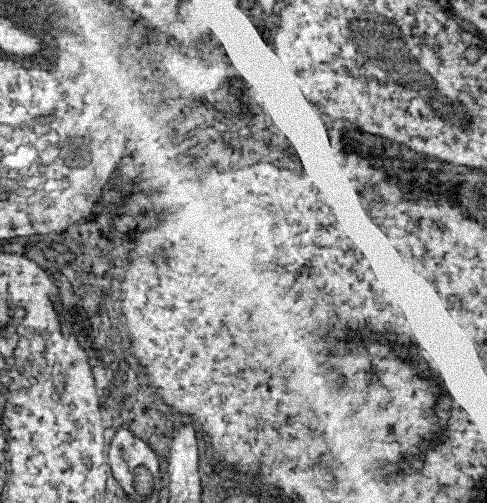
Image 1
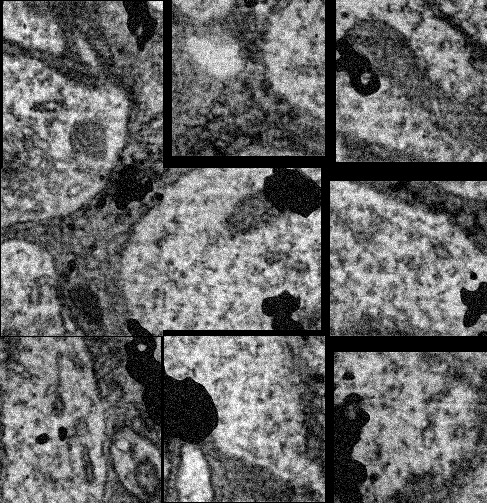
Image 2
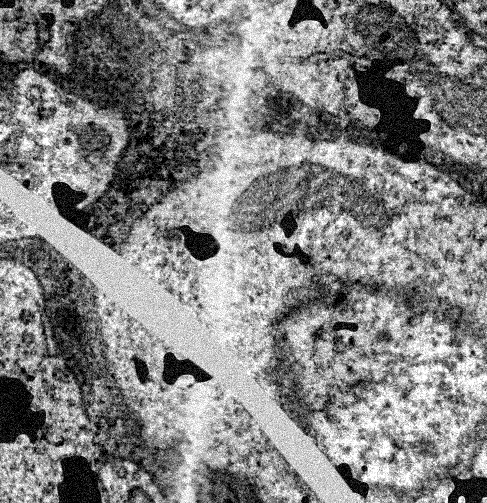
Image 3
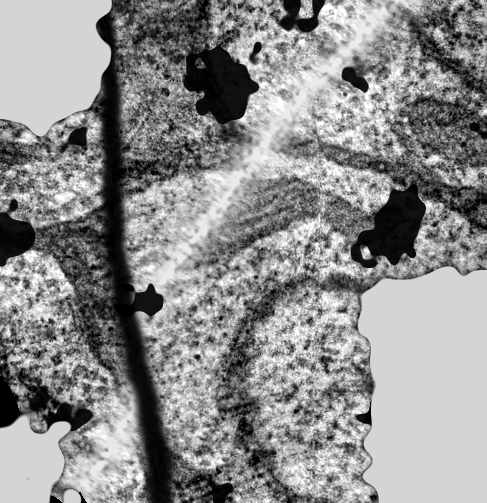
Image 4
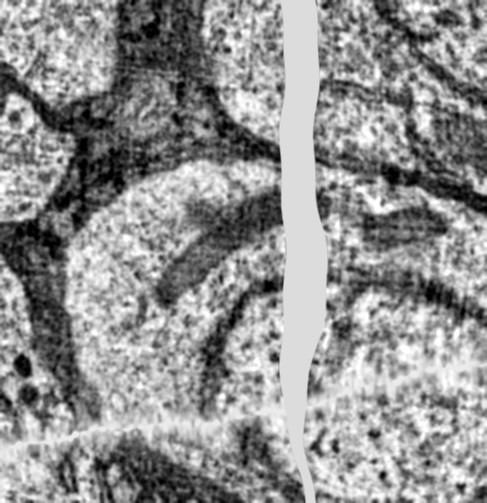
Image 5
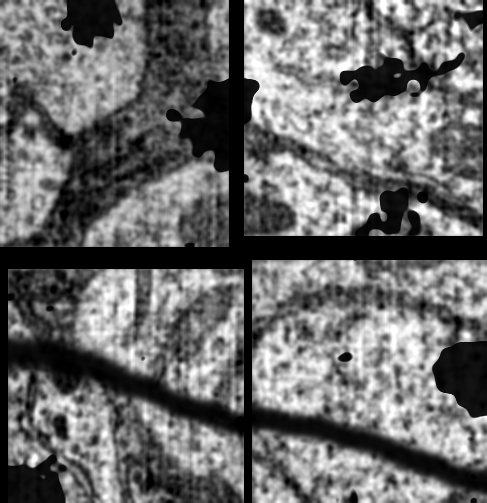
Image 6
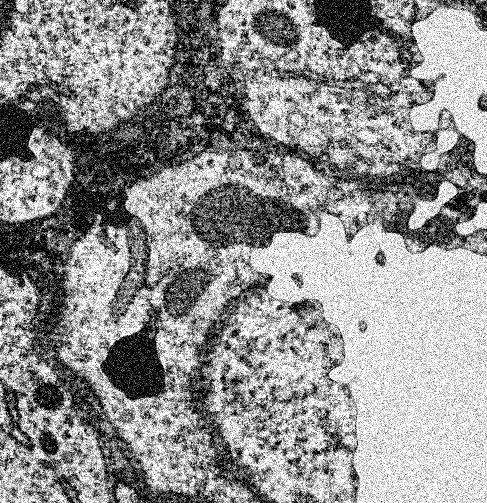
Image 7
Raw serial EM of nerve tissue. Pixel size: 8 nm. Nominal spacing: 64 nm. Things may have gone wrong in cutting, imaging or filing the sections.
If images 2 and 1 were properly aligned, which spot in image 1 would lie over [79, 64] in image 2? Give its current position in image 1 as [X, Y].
[70, 78]

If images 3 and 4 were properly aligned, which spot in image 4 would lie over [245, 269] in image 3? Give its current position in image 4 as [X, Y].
[225, 282]

